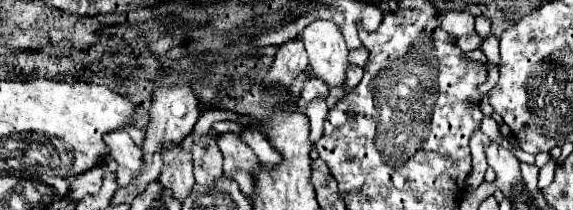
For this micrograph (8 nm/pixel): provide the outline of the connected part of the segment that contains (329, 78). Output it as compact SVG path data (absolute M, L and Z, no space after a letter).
M317 20L303 30L301 38L305 42L313 74L321 78L327 88L343 88L345 72L349 68L349 50L339 28L333 22Z

